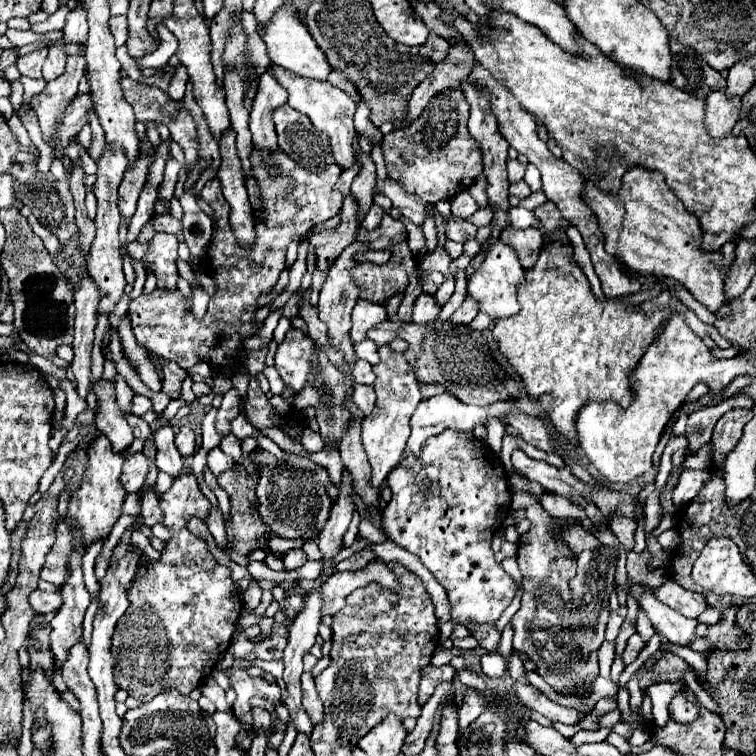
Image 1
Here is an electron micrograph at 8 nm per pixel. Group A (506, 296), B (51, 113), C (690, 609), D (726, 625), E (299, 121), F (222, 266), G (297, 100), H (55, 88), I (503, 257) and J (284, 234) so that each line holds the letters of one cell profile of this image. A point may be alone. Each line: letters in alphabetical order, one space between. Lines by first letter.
A I
B H
C
D
E
F J
G

